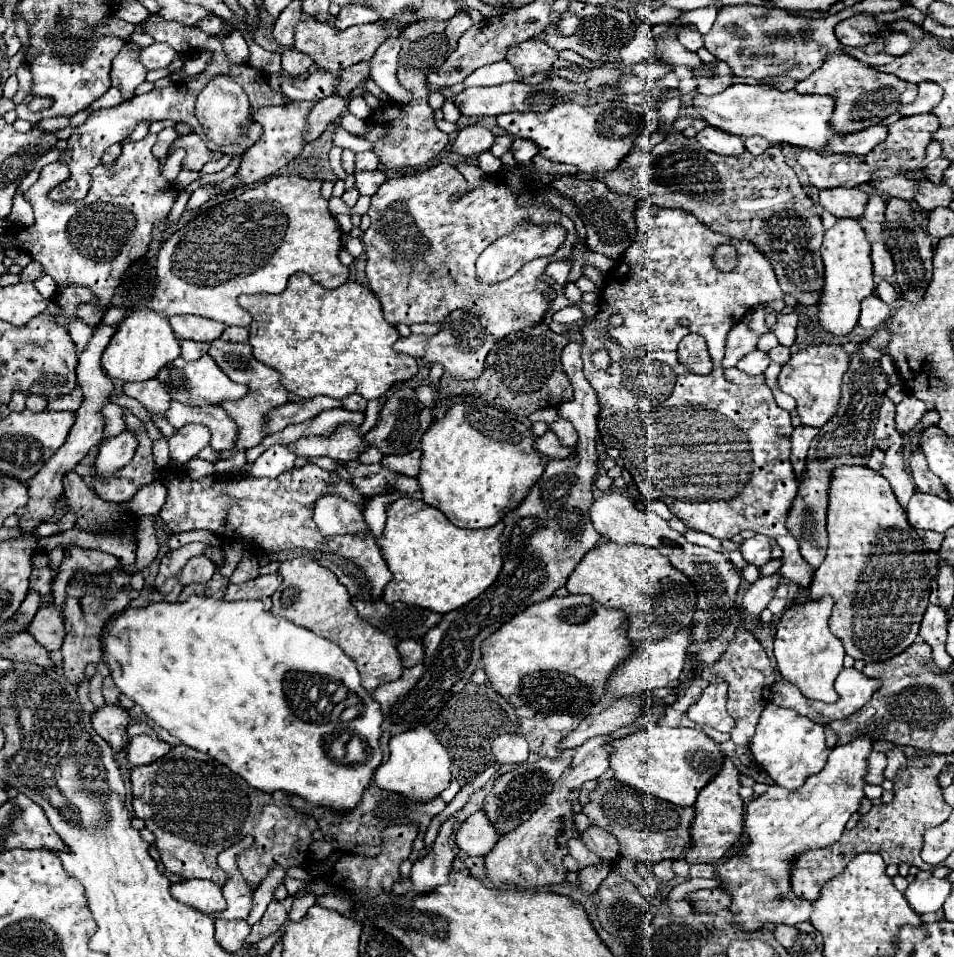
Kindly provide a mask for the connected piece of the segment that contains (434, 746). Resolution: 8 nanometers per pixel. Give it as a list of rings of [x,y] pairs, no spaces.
[[[429,727],[409,729],[401,735],[391,737],[389,741],[389,761],[375,771],[375,783],[381,789],[401,793],[415,801],[429,801],[441,795],[451,781],[451,757],[445,747],[439,743],[437,735]]]

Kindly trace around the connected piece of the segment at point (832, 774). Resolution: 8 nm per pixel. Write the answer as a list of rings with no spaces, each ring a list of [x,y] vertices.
[[[881,727],[873,729],[873,735],[859,735],[857,739],[845,743],[845,745],[837,745],[831,749],[831,755],[827,759],[827,765],[823,767],[823,771],[819,771],[817,775],[809,777],[799,789],[789,791],[785,787],[779,785],[771,785],[763,795],[759,795],[757,799],[753,799],[747,805],[747,817],[745,817],[745,833],[747,839],[751,841],[745,855],[733,855],[733,859],[721,863],[715,871],[717,871],[717,881],[721,883],[723,889],[727,889],[733,897],[731,903],[731,911],[735,913],[733,923],[737,923],[743,931],[757,931],[763,929],[769,923],[785,923],[785,925],[797,925],[803,921],[809,921],[813,905],[809,901],[803,901],[799,897],[793,895],[793,891],[789,889],[789,869],[791,869],[791,861],[793,857],[797,857],[799,853],[807,851],[807,849],[817,849],[817,847],[827,847],[835,841],[839,841],[849,817],[853,813],[857,813],[861,801],[865,799],[865,787],[869,785],[865,775],[869,771],[869,753],[873,751],[873,743],[877,741],[877,737],[881,737]]]

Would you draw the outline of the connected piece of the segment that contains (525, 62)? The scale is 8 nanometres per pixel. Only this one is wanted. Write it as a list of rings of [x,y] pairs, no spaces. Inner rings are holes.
[[[523,41],[507,51],[505,57],[521,77],[531,77],[537,73],[547,73],[559,59],[559,51],[551,49],[543,41]]]

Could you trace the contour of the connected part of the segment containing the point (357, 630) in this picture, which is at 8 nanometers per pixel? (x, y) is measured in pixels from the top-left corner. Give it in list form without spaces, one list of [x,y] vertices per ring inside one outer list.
[[[299,557],[283,561],[279,565],[279,573],[283,575],[283,583],[273,595],[273,615],[289,619],[299,627],[317,633],[319,637],[337,643],[355,661],[357,671],[361,673],[361,683],[369,693],[373,693],[379,685],[391,683],[401,677],[405,667],[397,645],[385,633],[357,615],[349,591],[337,581],[331,569],[317,565],[317,561],[313,559]]]

